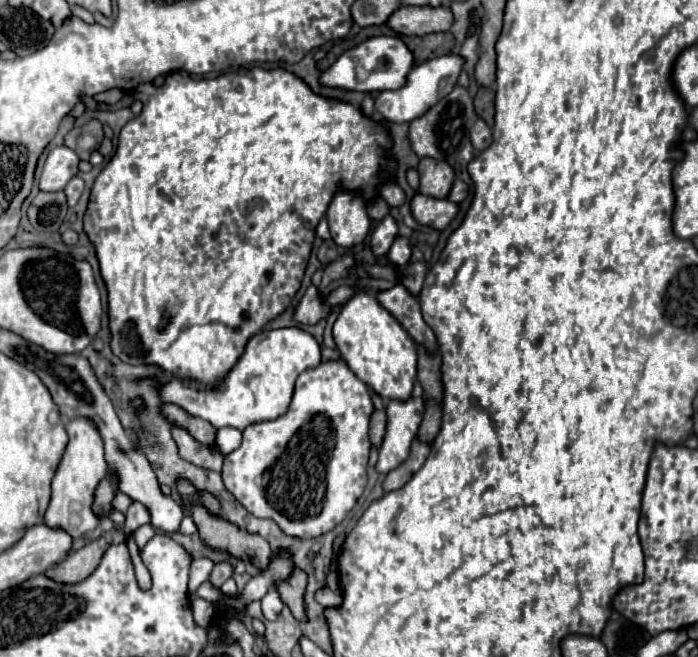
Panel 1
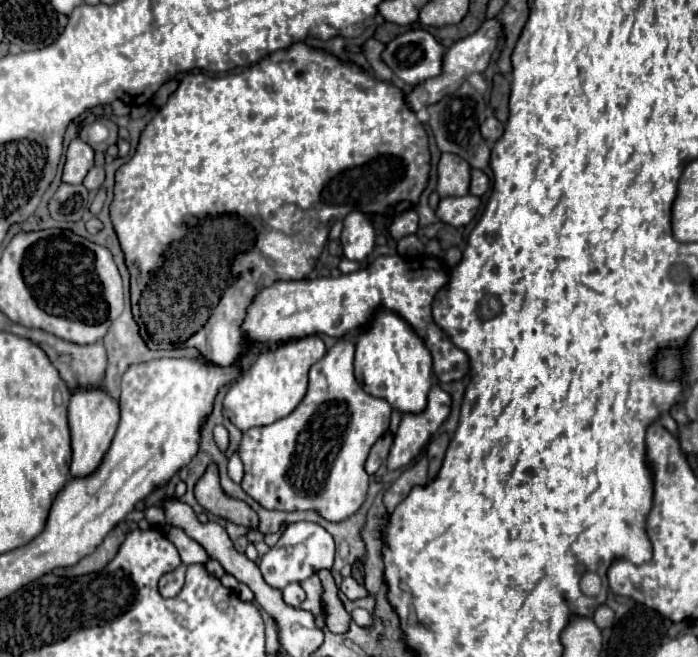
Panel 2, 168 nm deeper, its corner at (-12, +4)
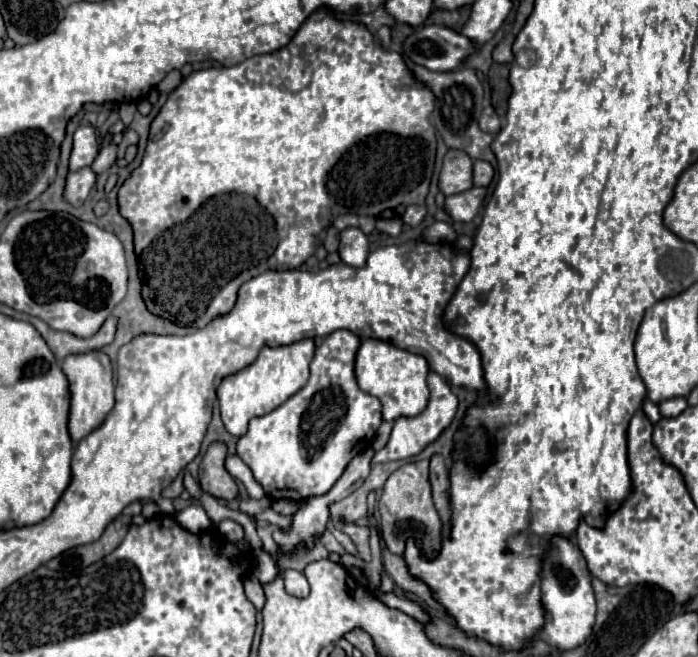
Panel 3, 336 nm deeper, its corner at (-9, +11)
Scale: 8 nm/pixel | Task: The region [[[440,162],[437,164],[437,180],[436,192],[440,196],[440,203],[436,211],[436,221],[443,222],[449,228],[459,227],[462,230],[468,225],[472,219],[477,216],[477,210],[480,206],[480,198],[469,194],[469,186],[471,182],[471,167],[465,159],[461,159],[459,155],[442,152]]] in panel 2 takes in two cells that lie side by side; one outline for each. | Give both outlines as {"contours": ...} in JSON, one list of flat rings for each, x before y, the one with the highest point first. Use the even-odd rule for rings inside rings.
{"contours":[[[442,152,440,162,437,164,436,192,440,196,464,196,469,194,471,182,471,167,459,155]],[[472,194,443,197,435,210,436,221,443,222,449,228,454,225,462,230,477,216,480,204,480,198]]]}

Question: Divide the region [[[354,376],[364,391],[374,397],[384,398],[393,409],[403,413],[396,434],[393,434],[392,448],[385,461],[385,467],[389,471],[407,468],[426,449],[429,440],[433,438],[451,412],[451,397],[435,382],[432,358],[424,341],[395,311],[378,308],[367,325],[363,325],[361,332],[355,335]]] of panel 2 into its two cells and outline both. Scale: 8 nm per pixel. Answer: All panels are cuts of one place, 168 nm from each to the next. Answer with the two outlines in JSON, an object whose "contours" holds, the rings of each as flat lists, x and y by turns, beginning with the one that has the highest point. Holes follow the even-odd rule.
{"contours":[[[378,308,372,319,355,335,354,376,364,391,388,401,401,413,420,413,435,379,430,352,424,341,400,315]],[[434,382,428,393,425,409,420,411,420,413,403,413,396,434,393,434,392,448,385,461,385,467,389,471,407,468,426,449,427,443,443,425,450,412,451,397,449,393,446,393,446,391,439,387,438,383]]]}

